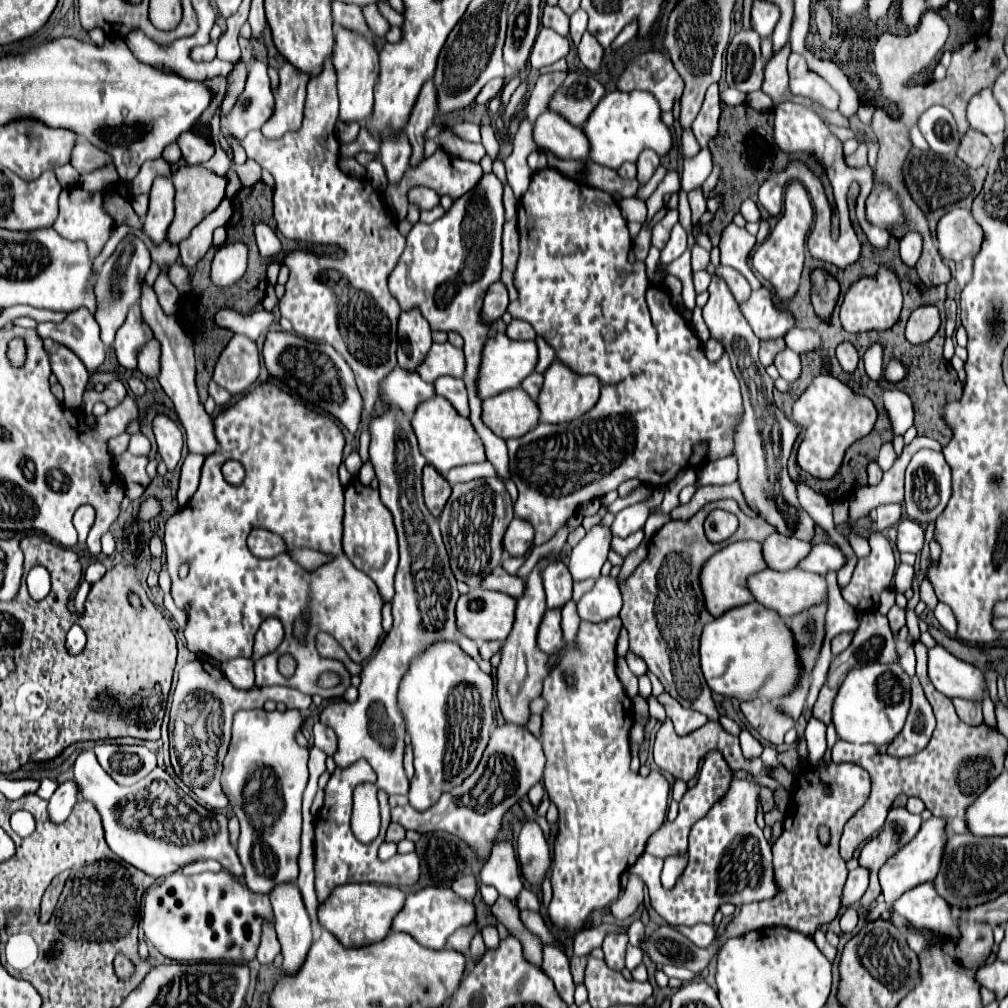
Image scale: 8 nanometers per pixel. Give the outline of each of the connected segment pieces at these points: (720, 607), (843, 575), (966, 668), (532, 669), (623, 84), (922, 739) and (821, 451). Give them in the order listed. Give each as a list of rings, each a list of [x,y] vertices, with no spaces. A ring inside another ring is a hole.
[[[734,542],[734,544],[728,544],[724,550],[720,550],[720,554],[714,554],[708,560],[708,566],[704,566],[704,574],[700,574],[700,584],[704,590],[708,612],[714,618],[718,618],[736,606],[744,606],[744,604],[752,602],[754,596],[752,596],[746,580],[748,580],[748,576],[762,572],[766,568],[768,568],[768,564],[762,556],[760,542]]]
[[[798,484],[798,500],[800,504],[806,508],[806,512],[810,514],[810,518],[824,528],[830,534],[831,540],[844,552],[846,556],[846,566],[837,573],[837,583],[840,588],[846,586],[852,576],[855,565],[857,563],[857,556],[854,554],[846,537],[842,534],[842,530],[836,528],[834,520],[832,520],[832,504],[818,492],[814,492],[810,486],[806,484]]]
[[[942,646],[928,650],[928,676],[948,698],[964,698],[980,704],[988,690],[982,670],[968,662],[960,662],[960,658],[948,654]]]
[[[540,566],[532,570],[532,574],[526,578],[528,586],[522,598],[518,598],[516,606],[516,622],[502,646],[502,660],[500,666],[496,668],[496,696],[498,696],[498,706],[508,724],[518,724],[526,726],[530,720],[530,702],[538,696],[542,696],[542,682],[550,672],[548,666],[548,654],[544,654],[538,644],[538,628],[540,622],[546,614],[546,602],[544,602],[544,588],[542,588],[542,578],[540,578]]]
[[[648,52],[640,54],[638,60],[628,64],[628,68],[620,74],[618,90],[652,92],[658,98],[662,112],[670,112],[676,96],[682,94],[682,78],[666,54]]]
[[[918,676],[912,678],[912,710],[908,714],[908,722],[900,732],[900,738],[888,746],[888,756],[906,758],[922,752],[930,742],[930,736],[936,728],[934,712],[930,702],[924,696],[922,684]]]
[[[822,374],[814,378],[808,390],[796,400],[792,420],[804,428],[798,448],[800,468],[806,468],[808,474],[818,478],[832,478],[842,464],[846,448],[850,448],[874,428],[876,408],[866,396],[854,394],[838,378]]]

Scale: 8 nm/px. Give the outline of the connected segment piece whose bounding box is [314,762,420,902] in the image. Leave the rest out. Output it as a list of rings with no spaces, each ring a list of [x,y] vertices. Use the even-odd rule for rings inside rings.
[[[356,762],[354,766],[348,766],[348,770],[336,768],[336,772],[330,776],[330,782],[326,786],[326,800],[320,808],[316,820],[314,820],[314,854],[316,854],[316,894],[320,902],[326,902],[328,896],[336,886],[352,884],[352,882],[374,882],[374,884],[386,884],[396,888],[414,886],[420,878],[420,862],[418,856],[412,854],[396,854],[394,858],[380,862],[376,852],[378,846],[384,842],[384,832],[390,824],[390,806],[388,806],[388,794],[384,790],[378,790],[378,802],[380,802],[380,816],[382,816],[382,828],[374,842],[362,844],[354,838],[350,830],[350,814],[352,814],[352,790],[356,784],[362,782],[376,782],[374,770],[368,766],[368,762]]]

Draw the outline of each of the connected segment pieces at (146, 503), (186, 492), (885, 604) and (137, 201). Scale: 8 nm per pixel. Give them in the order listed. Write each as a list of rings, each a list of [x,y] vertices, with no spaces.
[[[148,496],[140,502],[140,508],[138,508],[138,518],[144,520],[144,522],[150,522],[150,520],[156,520],[162,512],[162,504],[158,498],[154,496]]]
[[[188,454],[184,464],[182,464],[182,472],[180,472],[180,486],[178,486],[178,506],[182,508],[184,504],[188,504],[188,500],[194,496],[196,488],[198,488],[198,478],[200,478],[200,468],[202,468],[204,456],[202,454]]]
[[[886,588],[882,594],[880,594],[880,604],[878,604],[878,612],[882,616],[888,614],[888,610],[894,606],[894,590],[892,588]]]
[[[140,194],[139,196],[134,196],[132,199],[132,207],[136,214],[140,216],[140,218],[144,218],[148,211],[149,205],[149,196],[148,194]]]

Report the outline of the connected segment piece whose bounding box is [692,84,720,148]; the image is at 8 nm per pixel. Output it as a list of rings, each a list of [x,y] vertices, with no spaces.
[[[712,84],[706,92],[706,100],[702,104],[700,114],[692,122],[692,130],[700,146],[708,146],[710,140],[718,134],[718,118],[720,118],[720,104],[718,104],[718,84]]]

